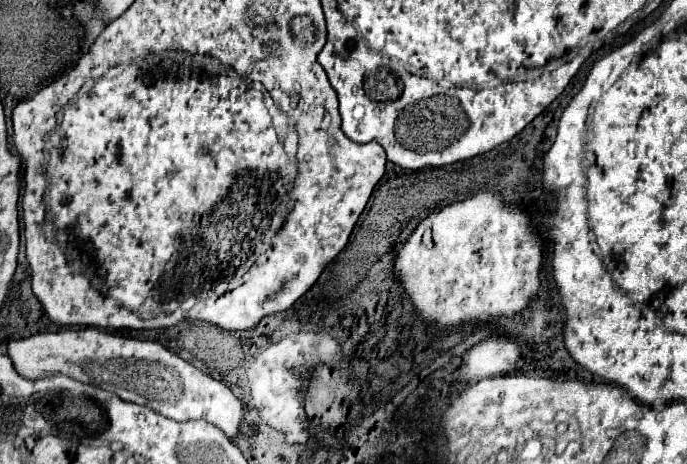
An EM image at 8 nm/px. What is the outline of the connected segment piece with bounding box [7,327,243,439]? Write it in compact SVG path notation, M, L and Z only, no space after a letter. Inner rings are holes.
M87 327L81 331L39 333L27 339L11 341L7 345L7 357L11 359L15 371L31 381L65 375L75 381L107 389L123 401L149 407L173 421L183 423L205 419L207 423L219 427L229 439L237 435L243 421L243 405L225 383L201 373L197 367L155 341L125 339Z

